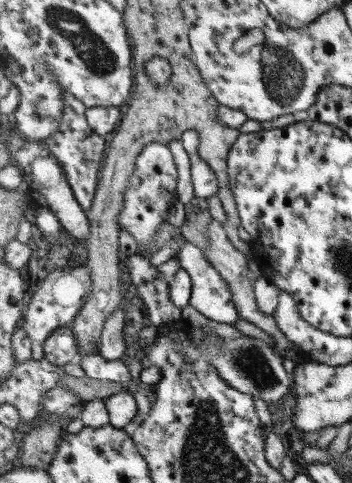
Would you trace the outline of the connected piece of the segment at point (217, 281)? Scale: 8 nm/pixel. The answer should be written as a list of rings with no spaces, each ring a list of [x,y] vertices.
[[[186,241],[183,248],[179,251],[178,258],[181,267],[186,269],[193,281],[191,304],[200,313],[218,323],[234,325],[234,321],[238,321],[238,317],[241,317],[241,315],[233,302],[233,293],[230,291],[230,284],[211,264],[211,261],[203,253],[203,249],[192,242]]]

